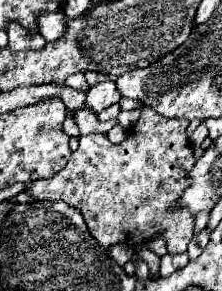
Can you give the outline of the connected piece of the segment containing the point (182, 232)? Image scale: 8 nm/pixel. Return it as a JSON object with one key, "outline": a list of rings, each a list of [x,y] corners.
{"outline":[[[150,107],[140,109],[140,119],[134,123],[128,139],[112,145],[106,135],[82,135],[78,149],[54,179],[38,179],[24,183],[26,193],[34,199],[60,199],[78,207],[92,237],[108,247],[112,243],[140,245],[152,235],[162,235],[168,253],[186,253],[192,239],[194,217],[190,213],[168,211],[188,187],[186,175],[194,167],[196,157],[186,137],[188,121],[166,119]]]}

